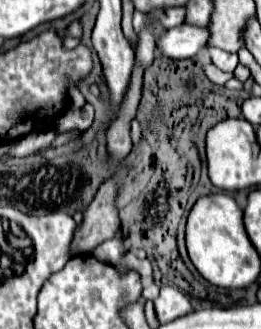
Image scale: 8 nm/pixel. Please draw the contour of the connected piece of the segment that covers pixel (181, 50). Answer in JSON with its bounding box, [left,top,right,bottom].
[156,25,208,59]

